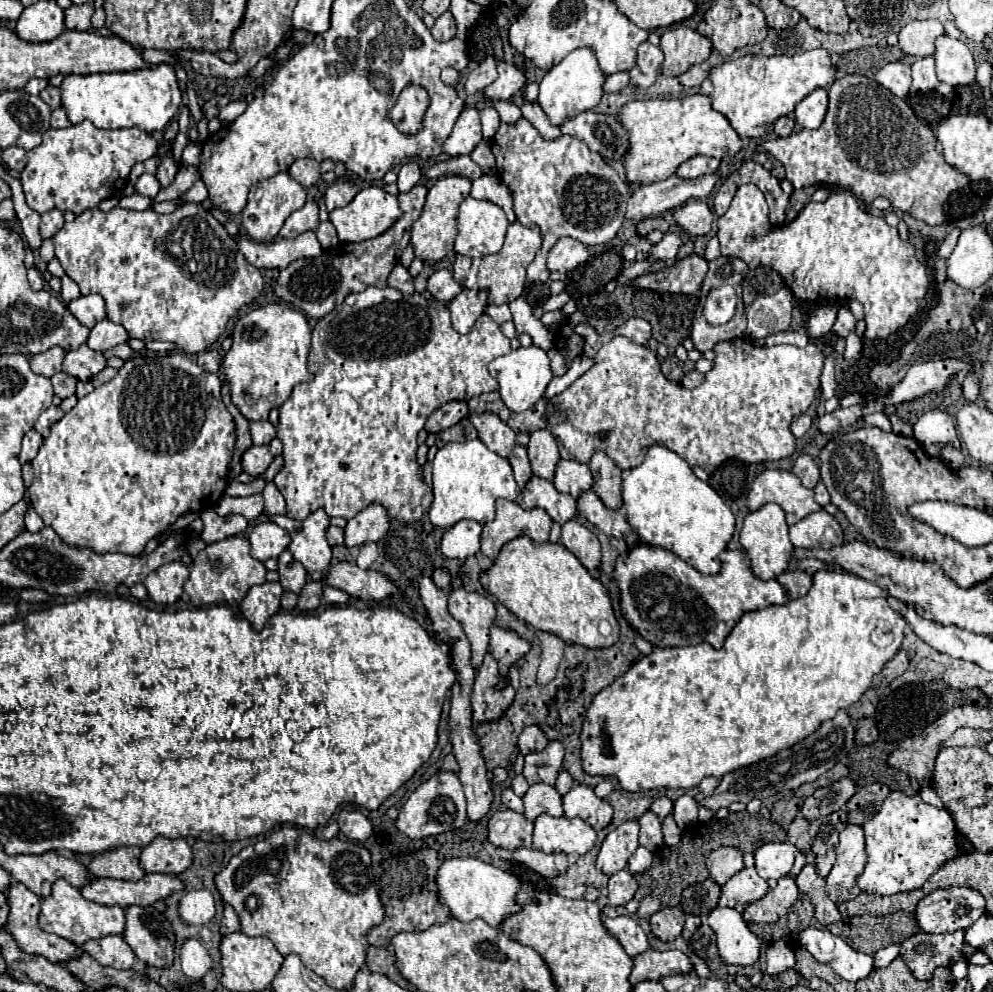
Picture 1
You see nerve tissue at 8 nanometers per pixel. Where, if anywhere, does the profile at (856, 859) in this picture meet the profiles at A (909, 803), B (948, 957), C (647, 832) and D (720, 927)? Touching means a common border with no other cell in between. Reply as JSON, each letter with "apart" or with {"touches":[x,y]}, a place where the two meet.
{"A":{"touches":[866,860]},"B":"apart","C":"apart","D":"apart"}

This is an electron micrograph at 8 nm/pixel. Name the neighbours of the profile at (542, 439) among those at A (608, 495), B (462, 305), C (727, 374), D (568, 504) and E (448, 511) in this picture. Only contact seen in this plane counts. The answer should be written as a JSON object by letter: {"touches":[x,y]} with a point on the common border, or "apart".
{"A":"apart","B":"apart","C":{"touches":[549,430]},"D":{"touches":[542,477]},"E":"apart"}

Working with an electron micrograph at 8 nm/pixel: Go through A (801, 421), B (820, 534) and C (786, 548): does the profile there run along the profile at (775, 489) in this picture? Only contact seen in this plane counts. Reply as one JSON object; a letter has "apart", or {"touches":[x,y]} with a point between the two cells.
{"A":"apart","B":{"touches":[804,517]},"C":{"touches":[778,505]}}

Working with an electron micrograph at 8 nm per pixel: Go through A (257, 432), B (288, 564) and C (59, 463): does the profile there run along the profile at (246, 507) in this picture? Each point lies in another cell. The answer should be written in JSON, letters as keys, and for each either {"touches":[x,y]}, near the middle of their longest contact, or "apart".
{"A":"apart","B":"apart","C":{"touches":[218,502]}}

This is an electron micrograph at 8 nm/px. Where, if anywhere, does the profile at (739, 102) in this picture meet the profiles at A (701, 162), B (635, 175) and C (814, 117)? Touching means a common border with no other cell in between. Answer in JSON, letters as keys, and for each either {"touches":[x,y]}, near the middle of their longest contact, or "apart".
{"A":"apart","B":{"touches":[725,116]},"C":{"touches":[807,95]}}

